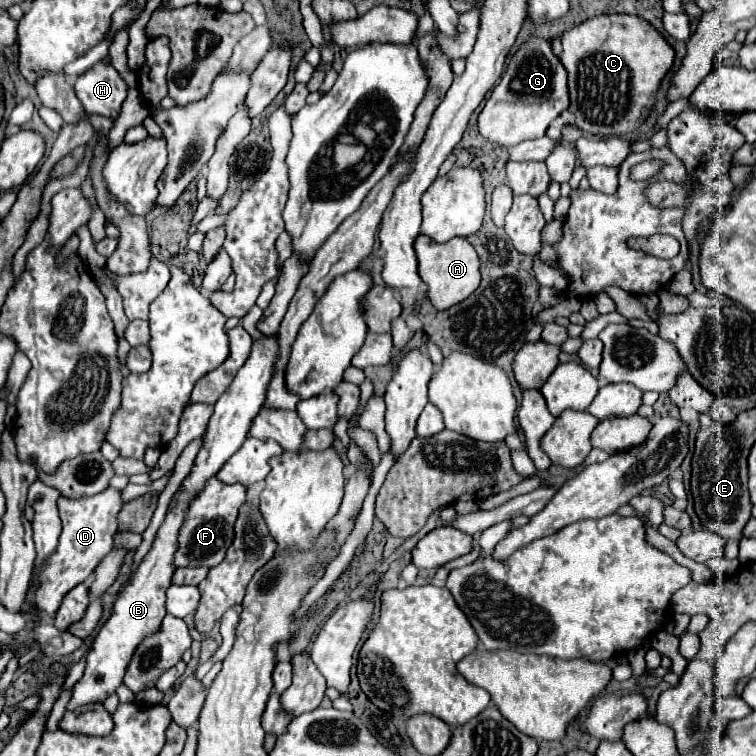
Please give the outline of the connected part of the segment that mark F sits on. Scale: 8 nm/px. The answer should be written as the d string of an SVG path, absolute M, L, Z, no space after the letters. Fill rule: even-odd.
M210 478L202 494L196 496L188 508L174 564L208 566L208 568L218 566L234 540L234 524L238 520L238 510L244 502L246 502L246 488L242 484L224 484L218 478Z

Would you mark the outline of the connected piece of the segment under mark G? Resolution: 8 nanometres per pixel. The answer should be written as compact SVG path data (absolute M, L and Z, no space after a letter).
M532 36L512 54L506 72L502 74L498 86L494 86L490 98L486 100L478 116L478 130L486 140L510 148L522 140L542 136L548 124L566 108L568 108L566 70L552 52L550 42Z

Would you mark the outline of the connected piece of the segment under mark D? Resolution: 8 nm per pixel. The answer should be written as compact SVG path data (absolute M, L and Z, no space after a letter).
M108 488L98 496L90 496L86 500L66 500L58 498L58 510L62 520L62 532L56 552L46 560L38 576L36 592L28 592L28 600L48 616L54 616L62 598L78 584L86 582L96 564L106 556L114 544L114 534L118 532L118 512L122 508L122 492L116 488Z

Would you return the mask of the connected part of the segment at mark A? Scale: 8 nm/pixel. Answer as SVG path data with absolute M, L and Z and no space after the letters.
M418 236L414 240L414 250L418 258L418 274L422 282L428 286L428 298L438 310L446 310L452 304L462 302L474 288L480 284L480 264L478 254L474 252L474 246L466 238L452 238L444 244L438 244L430 240L428 236Z

